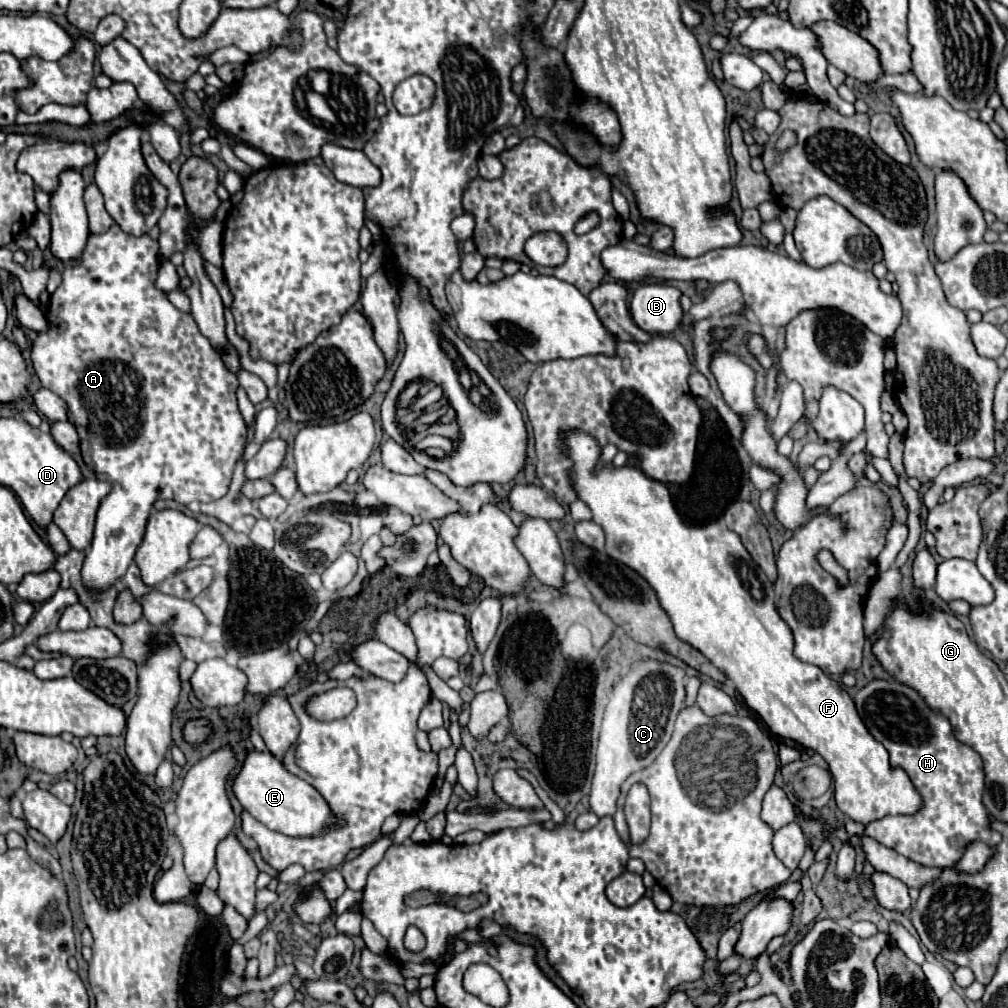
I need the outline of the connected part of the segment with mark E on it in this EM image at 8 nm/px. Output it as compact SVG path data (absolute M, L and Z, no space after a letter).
M252 752L246 756L240 774L232 786L236 798L258 822L266 828L282 832L292 838L308 838L308 836L324 836L332 828L342 828L346 824L344 818L336 818L322 798L322 794L310 786L306 780L290 774L284 764L272 756L270 752Z

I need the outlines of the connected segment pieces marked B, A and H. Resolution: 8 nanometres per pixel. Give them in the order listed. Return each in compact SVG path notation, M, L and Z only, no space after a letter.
M640 284L630 298L632 320L654 334L670 334L678 328L682 318L682 292L666 284Z
M116 224L106 230L104 234L90 234L86 240L86 248L80 254L78 260L66 264L62 276L62 284L56 288L56 292L50 296L50 304L48 304L48 330L46 332L38 332L32 350L30 350L30 360L34 366L36 376L40 378L42 386L56 392L62 400L66 400L68 404L68 422L74 424L78 436L80 436L80 452L82 452L82 460L84 464L96 474L98 480L106 480L112 484L110 494L102 500L100 508L98 508L98 516L96 516L96 528L94 528L94 538L90 544L90 550L86 552L86 560L82 566L82 578L86 588L90 590L106 590L112 584L116 584L120 580L120 576L126 574L128 566L134 560L136 548L140 546L142 538L144 538L144 528L148 522L148 516L152 512L152 506L156 500L182 500L182 504L188 504L192 500L198 502L212 502L222 498L228 492L230 486L230 478L234 472L234 466L246 446L246 424L244 418L238 410L238 402L236 402L236 388L238 388L238 380L236 376L224 366L224 360L220 354L216 354L214 346L208 342L208 338L204 338L204 334L200 334L192 314L180 312L176 306L170 304L166 292L156 288L156 276L158 276L158 268L160 268L160 258L158 258L158 242L152 240L148 234L142 236L132 236L122 232Z
M872 680L854 696L854 702L868 732L888 750L892 766L902 768L910 776L916 792L922 798L922 808L912 816L902 814L884 816L876 822L866 824L864 830L866 836L878 840L886 848L896 850L900 856L906 856L908 860L920 866L934 866L934 868L954 866L962 858L966 846L970 846L972 842L984 842L988 846L996 846L1000 842L1002 836L990 828L990 816L982 804L982 792L984 792L982 758L970 746L964 746L954 738L948 718L928 708L928 704L910 686L898 680Z

